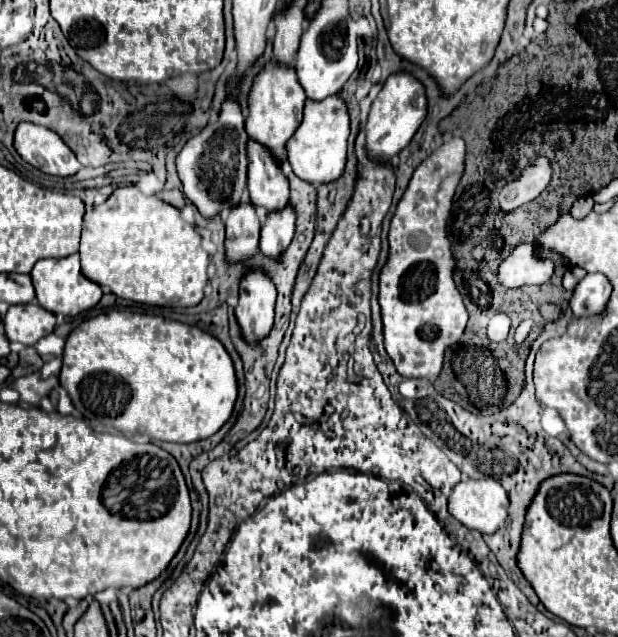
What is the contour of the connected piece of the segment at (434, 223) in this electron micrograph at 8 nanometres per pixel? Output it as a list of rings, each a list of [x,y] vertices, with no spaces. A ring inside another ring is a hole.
[[[451,138],[417,166],[391,220],[389,260],[383,266],[379,278],[379,290],[381,290],[379,304],[383,316],[385,350],[391,356],[397,372],[405,378],[427,378],[433,382],[441,372],[445,350],[463,336],[467,326],[467,308],[463,304],[463,298],[453,278],[453,270],[457,262],[453,258],[451,240],[447,234],[453,196],[461,182],[463,172],[465,172],[465,140]]]

